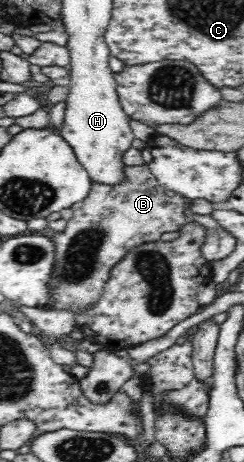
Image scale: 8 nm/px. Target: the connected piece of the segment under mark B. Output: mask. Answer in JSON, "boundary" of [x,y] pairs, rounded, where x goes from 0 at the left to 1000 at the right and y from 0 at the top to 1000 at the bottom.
{"boundary":[[[512,359],[520,390],[488,403],[422,403],[389,394],[357,429],[311,439],[299,452],[299,472],[275,478],[262,502],[217,511],[225,526],[225,576],[205,606],[205,623],[221,632],[217,669],[299,669],[316,680],[336,669],[398,656],[447,602],[447,589],[537,537],[594,524],[656,522],[668,504],[734,500],[766,485],[758,437],[750,422],[705,416],[652,400],[643,385],[594,359]]]}

